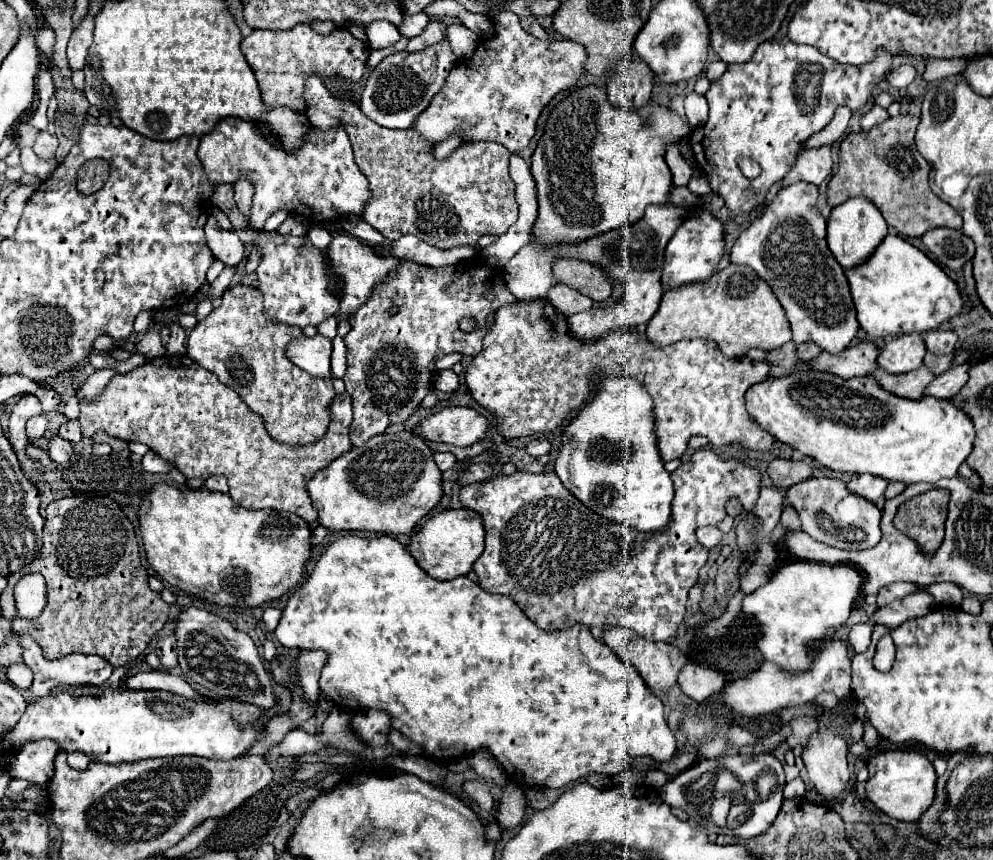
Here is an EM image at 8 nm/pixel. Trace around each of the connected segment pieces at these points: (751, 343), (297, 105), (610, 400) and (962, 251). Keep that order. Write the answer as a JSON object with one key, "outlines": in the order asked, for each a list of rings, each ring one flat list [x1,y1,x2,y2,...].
{"outlines":[[[729,264,703,284,687,284,663,294,657,314,647,324,647,338,653,344,669,346,681,338,713,338,725,356,739,358,751,348,773,350,791,340,783,306,771,288,751,268]],[[295,24,291,30,253,30,241,42,245,60,261,88,261,98,267,108,291,108,297,114,305,114,307,104,303,98,307,76,343,78,345,82,359,82,369,56,367,44,351,36,347,28,335,28,331,34,315,34,311,24]],[[605,376,593,400,571,420,563,430,563,446,555,458,555,472,565,488,575,494,587,508,615,522,631,524,641,532,655,532,665,528,671,516,673,482,663,468,655,436,655,414,649,392,627,376]],[[933,228,923,236,923,244,929,248,933,258,949,268,949,270,961,270,965,262,973,258,975,244,969,236,965,236,961,230,953,228]]]}

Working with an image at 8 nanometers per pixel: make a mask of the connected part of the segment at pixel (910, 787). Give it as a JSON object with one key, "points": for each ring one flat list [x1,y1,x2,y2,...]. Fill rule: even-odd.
{"points":[[889,750,873,756,867,764,869,780,865,784,867,800,887,816,901,822,918,822,935,800,935,768,927,756,915,750]]}

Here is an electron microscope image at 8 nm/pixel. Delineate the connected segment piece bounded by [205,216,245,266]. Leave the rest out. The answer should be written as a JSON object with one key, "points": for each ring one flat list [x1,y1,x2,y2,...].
{"points":[[209,216,207,224,205,224,205,236,207,236,207,244,213,252,213,256,217,256,217,260,221,260,223,264,237,266,243,260,245,246,239,240,239,236,235,232,227,232,227,230,219,228,219,224,213,216]]}

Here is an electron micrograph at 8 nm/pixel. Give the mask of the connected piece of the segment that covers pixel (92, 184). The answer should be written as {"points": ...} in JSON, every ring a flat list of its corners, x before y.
{"points":[[89,160,77,172,77,190,81,194,97,192,109,178,109,164,105,160]]}

